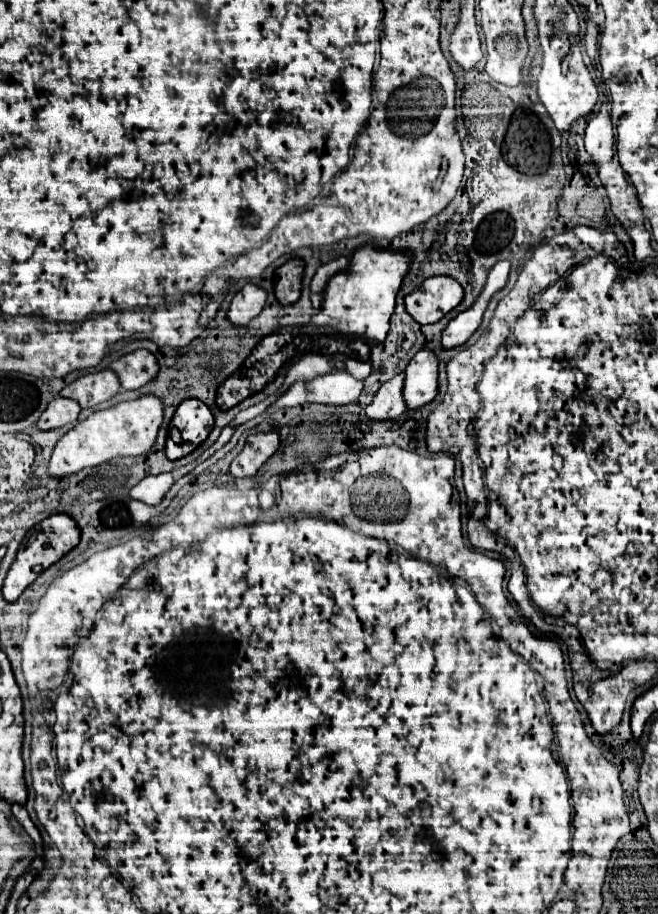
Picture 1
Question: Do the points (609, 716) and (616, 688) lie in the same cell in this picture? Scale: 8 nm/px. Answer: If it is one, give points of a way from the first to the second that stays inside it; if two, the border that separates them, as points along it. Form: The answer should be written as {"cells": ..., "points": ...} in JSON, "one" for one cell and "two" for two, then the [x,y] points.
{"cells":"one","points":[[610,716]]}

